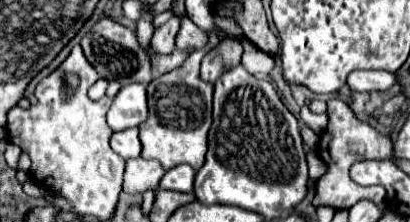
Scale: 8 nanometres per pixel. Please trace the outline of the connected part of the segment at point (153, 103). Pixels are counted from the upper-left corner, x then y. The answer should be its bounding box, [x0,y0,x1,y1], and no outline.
[140,33,219,171]

